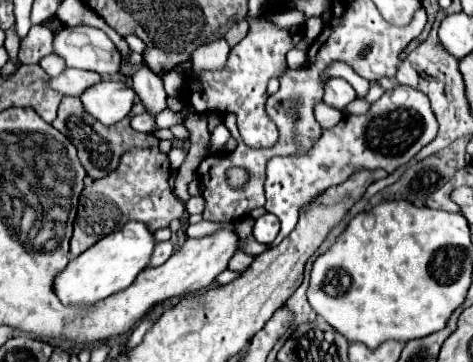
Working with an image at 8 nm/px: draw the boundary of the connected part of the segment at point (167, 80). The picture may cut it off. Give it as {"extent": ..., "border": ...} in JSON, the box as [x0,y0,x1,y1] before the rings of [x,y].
{"extent":[162,69,182,97],"border":[[[176,69],[168,71],[168,73],[162,77],[162,81],[164,81],[164,87],[166,87],[168,97],[178,97],[178,95],[180,95],[180,89],[182,89],[182,75],[180,75]]]}

